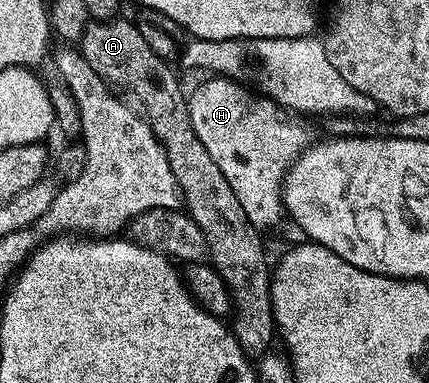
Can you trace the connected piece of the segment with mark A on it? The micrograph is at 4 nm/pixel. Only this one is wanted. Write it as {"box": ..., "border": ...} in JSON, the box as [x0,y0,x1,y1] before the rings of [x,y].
{"box":[77,16,277,356],"border":[[[116,16],[109,22],[88,22],[77,46],[89,68],[93,68],[104,82],[139,97],[142,113],[165,148],[165,156],[169,156],[173,176],[177,176],[177,184],[183,193],[186,213],[205,236],[210,265],[231,290],[233,317],[229,325],[237,344],[241,344],[249,356],[268,353],[272,349],[271,341],[276,341],[277,327],[271,303],[273,270],[270,265],[267,267],[264,235],[245,216],[245,208],[241,208],[237,196],[233,196],[229,180],[221,176],[221,168],[217,168],[213,156],[205,152],[205,144],[197,140],[187,107],[188,95],[179,87],[179,78],[171,71],[172,63],[153,52],[145,44],[136,23],[126,22],[123,16]]]}

